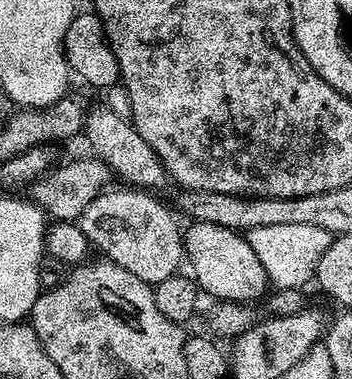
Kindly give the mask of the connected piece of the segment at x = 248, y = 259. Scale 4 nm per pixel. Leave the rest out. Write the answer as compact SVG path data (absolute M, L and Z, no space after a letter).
M191 221L188 226L183 233L185 261L188 266L191 264L190 276L194 277L196 285L206 296L208 293L215 297L216 302L244 303L262 302L268 296L269 282L265 267L242 232L204 221Z

